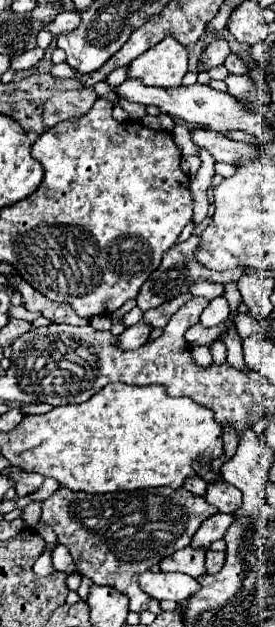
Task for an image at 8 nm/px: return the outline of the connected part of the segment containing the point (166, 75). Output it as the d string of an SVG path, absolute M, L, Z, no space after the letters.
M166 37L128 65L128 79L140 79L150 87L178 87L186 71L186 49L172 37Z

